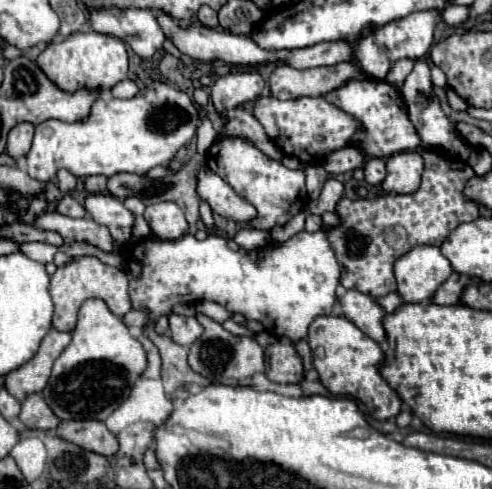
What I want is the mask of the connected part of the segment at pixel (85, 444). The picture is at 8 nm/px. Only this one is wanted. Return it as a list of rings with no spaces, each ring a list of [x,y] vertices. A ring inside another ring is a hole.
[[[61,421],[55,435],[105,457],[115,455],[119,449],[117,437],[105,427],[103,421]]]

